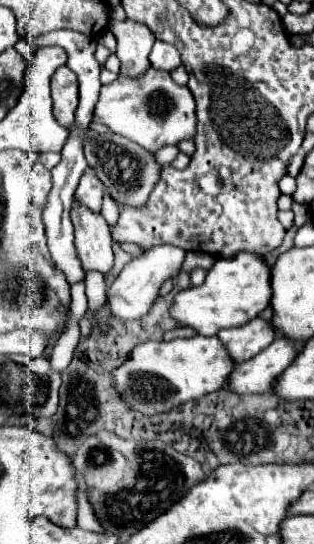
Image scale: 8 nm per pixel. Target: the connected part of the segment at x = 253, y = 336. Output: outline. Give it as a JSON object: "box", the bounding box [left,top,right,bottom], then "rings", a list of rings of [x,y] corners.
{"box":[218,317,276,363],"rings":[[[256,317],[242,327],[232,327],[232,329],[218,331],[218,337],[226,345],[232,359],[236,363],[242,363],[242,361],[258,355],[262,349],[266,349],[274,341],[276,333],[272,331],[270,321],[264,321],[264,319]]]}

